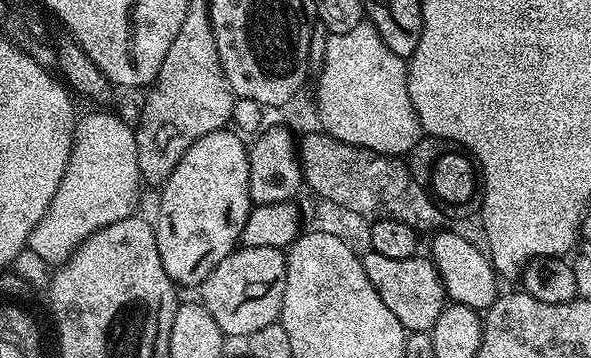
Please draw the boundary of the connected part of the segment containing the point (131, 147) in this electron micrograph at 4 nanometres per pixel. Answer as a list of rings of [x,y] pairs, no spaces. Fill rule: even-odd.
[[[109,111],[93,112],[97,113],[77,117],[77,126],[73,128],[73,150],[67,171],[59,183],[59,191],[55,191],[55,199],[51,199],[49,210],[43,215],[43,219],[39,219],[35,231],[31,231],[29,236],[28,249],[45,259],[50,267],[59,266],[66,261],[92,233],[111,223],[119,223],[119,219],[134,216],[137,192],[143,189],[134,126],[130,122],[128,125],[123,118],[116,117],[113,113],[105,113]]]

